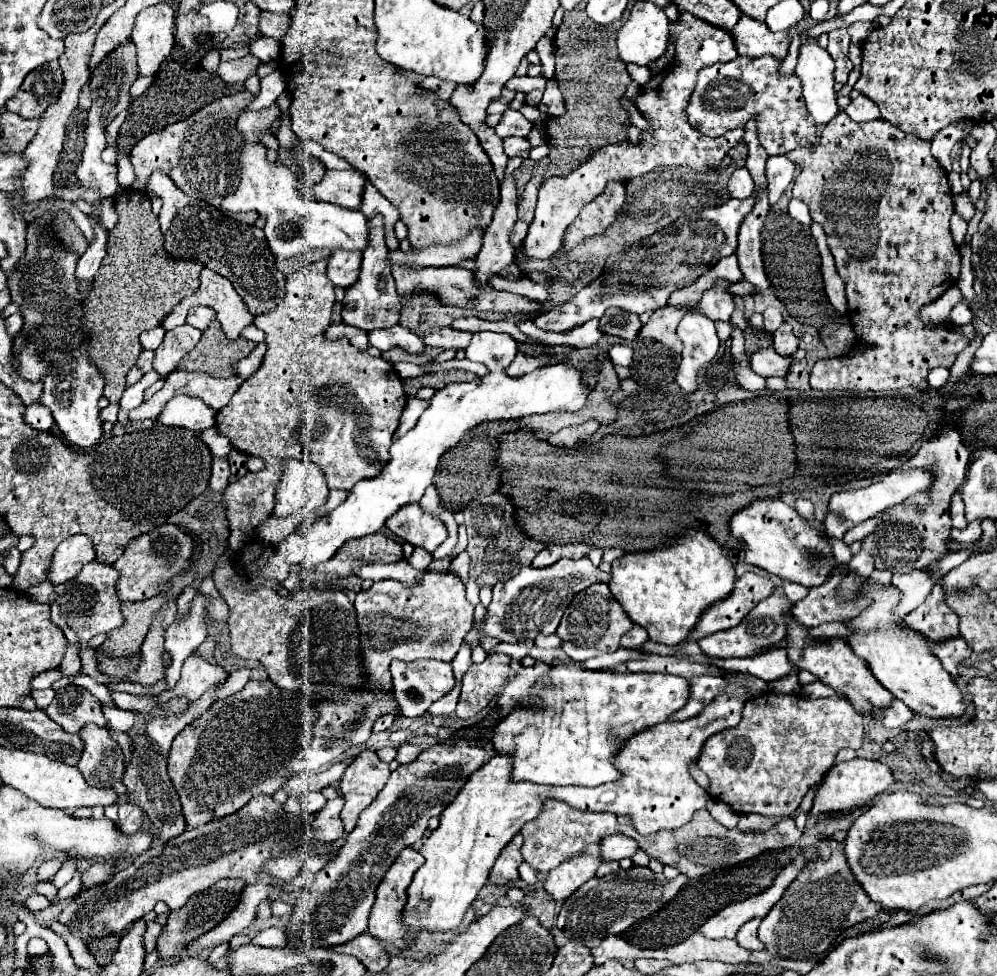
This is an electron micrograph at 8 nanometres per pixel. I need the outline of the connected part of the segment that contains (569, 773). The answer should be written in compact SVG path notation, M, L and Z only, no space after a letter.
M554 660L552 666L554 670L542 676L538 686L532 690L532 696L538 696L538 700L516 708L494 728L492 742L498 754L514 754L514 780L530 780L550 786L600 786L614 782L620 778L620 772L612 764L612 756L622 746L626 736L664 722L672 712L686 706L690 698L690 682L682 676L650 672L628 672L622 676L610 672L598 674L576 662L562 664L558 660Z

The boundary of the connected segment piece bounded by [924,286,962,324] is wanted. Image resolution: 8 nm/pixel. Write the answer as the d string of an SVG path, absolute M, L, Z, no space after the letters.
M952 286L944 296L940 296L940 300L928 304L928 308L924 308L924 320L932 320L932 324L940 324L940 322L948 322L948 314L950 310L962 300L962 292L958 286Z

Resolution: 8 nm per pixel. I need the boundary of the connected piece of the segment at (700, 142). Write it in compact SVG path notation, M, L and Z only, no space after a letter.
M680 12L676 20L670 22L670 44L674 46L672 66L662 70L662 74L654 74L650 82L646 82L634 96L634 104L640 114L650 124L650 130L642 130L642 138L638 144L630 140L620 144L604 146L590 154L590 158L572 170L568 176L552 176L542 182L538 188L538 206L536 216L526 234L526 256L528 258L550 258L562 246L562 236L566 228L576 220L580 210L592 202L598 194L604 192L606 182L626 182L638 176L644 176L662 168L690 168L696 172L718 172L720 162L726 152L736 146L746 128L728 130L720 138L708 138L698 128L692 128L688 122L686 108L690 104L690 96L696 88L698 72L714 62L730 62L738 56L734 36L718 28L706 20L700 20L688 12Z

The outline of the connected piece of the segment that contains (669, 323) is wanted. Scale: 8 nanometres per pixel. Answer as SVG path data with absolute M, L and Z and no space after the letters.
M698 302L694 304L688 304L684 308L672 308L672 306L666 306L666 308L660 308L660 310L654 310L652 318L648 320L648 324L644 324L640 328L640 338L650 338L654 342L660 342L664 346L668 346L668 350L672 352L682 352L682 344L676 336L676 326L678 322L682 320L684 312L692 306L698 306Z

